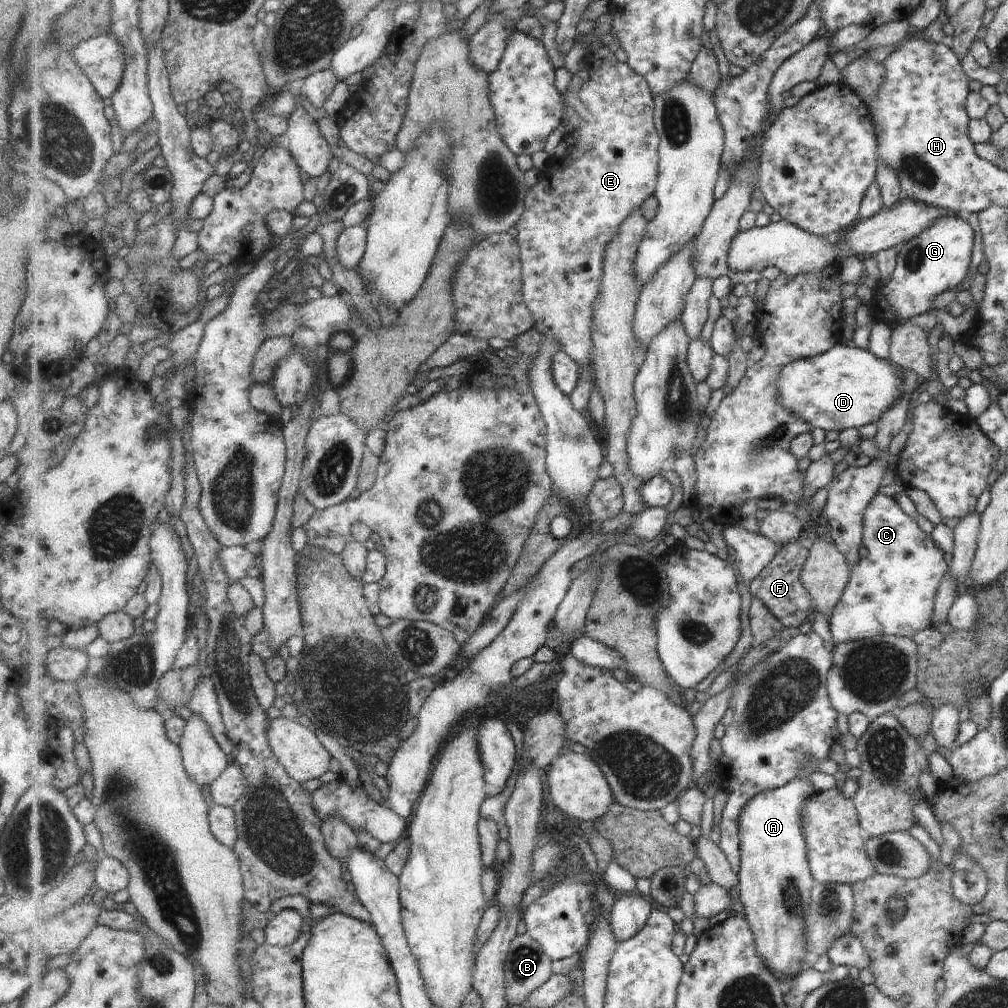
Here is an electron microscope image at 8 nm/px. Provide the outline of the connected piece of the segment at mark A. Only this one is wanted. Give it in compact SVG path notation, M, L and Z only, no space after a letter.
M801 774L793 778L782 788L763 790L753 796L741 812L739 818L741 867L739 876L740 900L744 908L744 917L748 920L755 934L757 952L775 974L779 982L793 978L803 971L803 962L811 962L809 944L805 936L805 918L811 906L812 891L818 886L813 878L809 861L809 846L805 840L805 830L801 824L801 810L807 806L809 798L813 798L819 791L809 782L812 774Z

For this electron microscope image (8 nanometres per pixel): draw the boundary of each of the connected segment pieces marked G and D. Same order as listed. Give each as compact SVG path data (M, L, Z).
M954 213L943 214L935 222L931 222L925 230L913 236L911 240L900 244L896 252L896 264L889 282L879 280L871 300L867 302L869 314L875 322L882 321L893 326L904 325L907 318L928 312L932 308L932 301L945 290L956 290L967 273L971 251L973 248L973 230L969 226L965 215Z
M840 343L819 356L811 356L811 358L803 358L803 360L787 364L781 370L777 388L779 388L779 402L783 404L785 410L797 414L805 422L809 422L813 428L824 431L834 430L838 433L846 429L859 430L864 425L877 423L881 414L884 414L889 406L893 406L893 402L897 402L903 394L903 382L897 367L888 360L875 358L867 350L861 350L855 346L847 347Z

